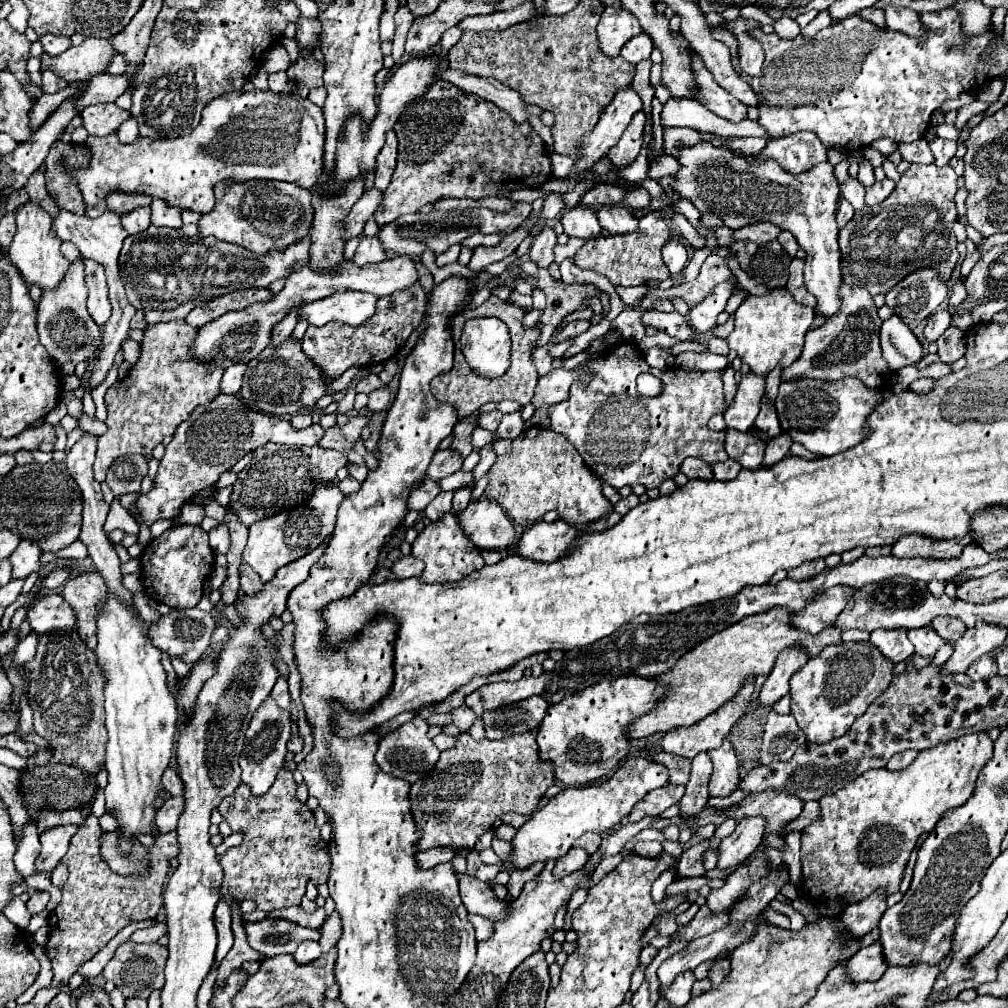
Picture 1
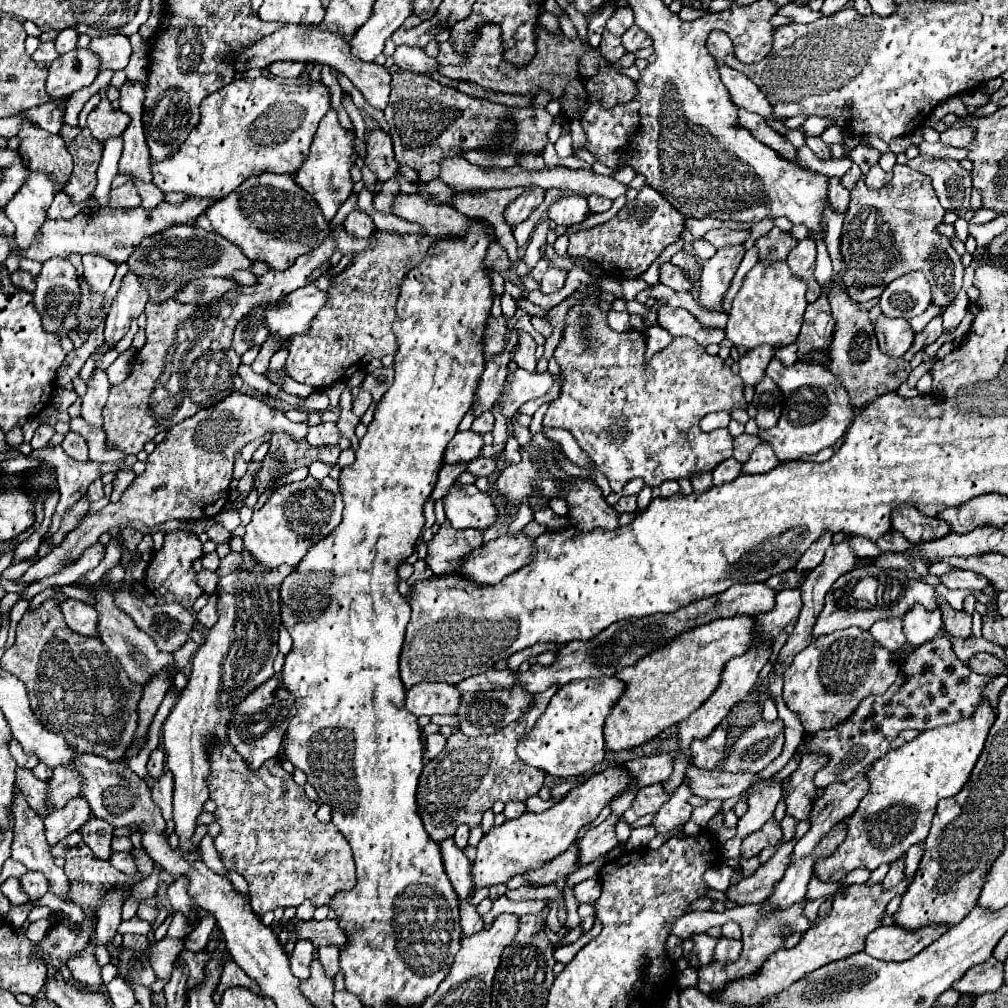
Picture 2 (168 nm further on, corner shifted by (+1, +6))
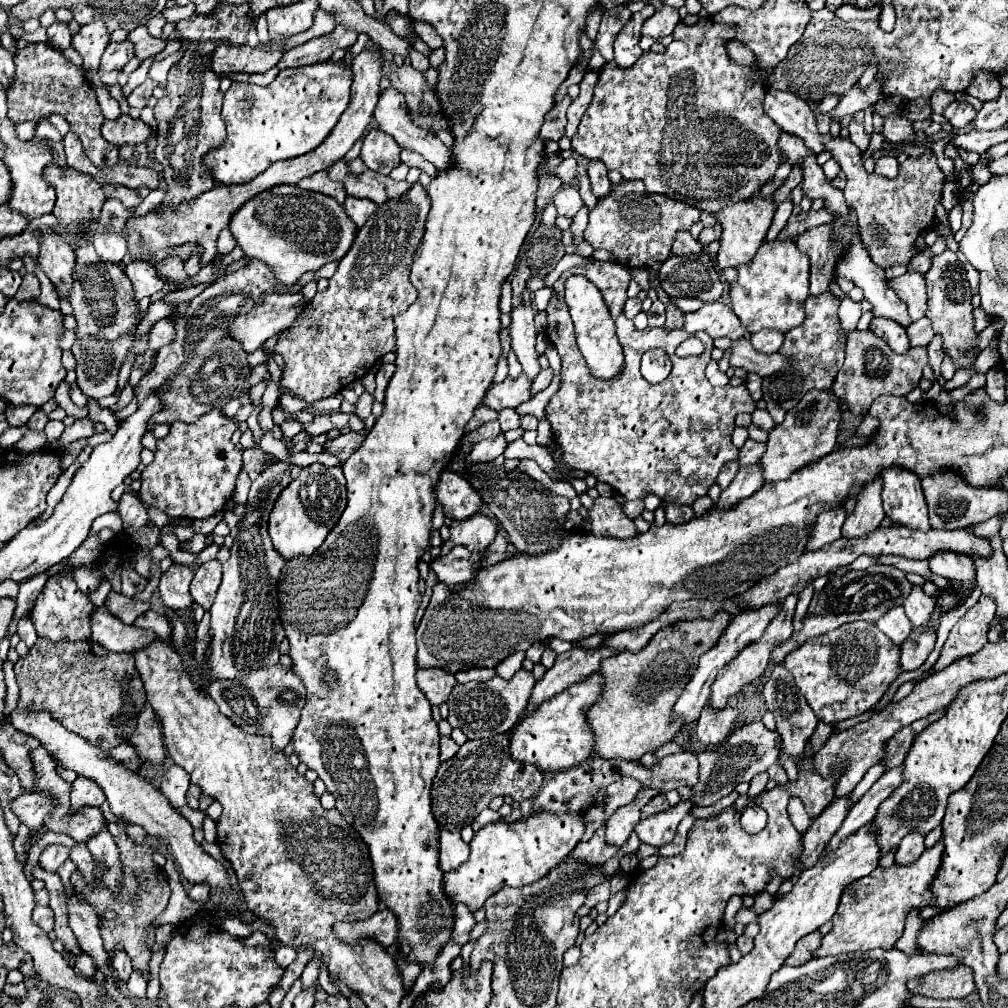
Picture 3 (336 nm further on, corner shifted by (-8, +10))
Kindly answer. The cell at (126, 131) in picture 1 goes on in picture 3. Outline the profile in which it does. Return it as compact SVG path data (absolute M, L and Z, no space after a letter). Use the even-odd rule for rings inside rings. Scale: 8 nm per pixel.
M105 200L93 242L101 260L107 260L111 264L121 264L123 256L127 254L124 227L130 215L130 211L123 208L119 200Z

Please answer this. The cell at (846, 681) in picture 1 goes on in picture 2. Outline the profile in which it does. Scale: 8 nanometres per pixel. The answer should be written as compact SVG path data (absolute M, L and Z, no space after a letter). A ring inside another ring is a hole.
M852 626L812 638L806 650L794 656L794 662L782 674L784 702L800 716L804 730L814 734L842 724L864 698L882 696L894 684L896 676L898 664L894 664L894 654L882 648L870 632Z

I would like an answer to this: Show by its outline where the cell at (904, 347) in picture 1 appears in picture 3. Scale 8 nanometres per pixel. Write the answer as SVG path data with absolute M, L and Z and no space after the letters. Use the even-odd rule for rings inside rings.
M873 318L873 322L871 322L869 328L871 328L879 338L883 338L883 340L889 344L889 348L891 348L893 352L897 352L897 354L903 354L903 352L907 352L907 350L911 348L907 330L905 330L901 324L893 322L893 320Z

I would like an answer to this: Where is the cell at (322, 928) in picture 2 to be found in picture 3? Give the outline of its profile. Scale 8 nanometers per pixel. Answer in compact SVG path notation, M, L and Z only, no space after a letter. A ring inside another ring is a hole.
M383 910L383 912L375 912L375 916L367 920L335 924L333 932L335 936L339 936L339 940L345 940L345 944L355 944L355 940L371 938L371 940L379 940L379 944L383 946L391 946L397 938L397 920L393 912Z

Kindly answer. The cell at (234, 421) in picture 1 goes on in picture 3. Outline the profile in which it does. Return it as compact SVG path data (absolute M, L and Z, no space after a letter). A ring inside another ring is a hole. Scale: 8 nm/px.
M219 410L207 412L193 424L187 424L187 422L171 424L169 434L165 438L157 440L155 460L149 466L145 466L145 470L141 472L139 500L143 502L143 506L157 508L157 510L165 512L167 516L181 516L181 518L191 518L191 520L209 518L217 512L223 512L235 492L235 482L243 468L241 450L231 442L233 432L239 428L237 424L239 422L235 418L227 418Z

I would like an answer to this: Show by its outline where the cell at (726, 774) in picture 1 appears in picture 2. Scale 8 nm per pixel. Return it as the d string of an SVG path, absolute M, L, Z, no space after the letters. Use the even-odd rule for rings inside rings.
M720 726L706 740L692 740L690 752L694 764L698 764L698 768L714 770L724 756L724 746L726 746L726 730Z

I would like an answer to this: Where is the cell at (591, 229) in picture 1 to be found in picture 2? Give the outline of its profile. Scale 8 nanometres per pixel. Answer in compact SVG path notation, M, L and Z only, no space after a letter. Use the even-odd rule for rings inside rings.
M570 194L570 196L562 196L558 198L550 208L548 208L548 218L556 224L564 224L564 226L576 226L582 224L588 216L588 204L584 196L578 194Z

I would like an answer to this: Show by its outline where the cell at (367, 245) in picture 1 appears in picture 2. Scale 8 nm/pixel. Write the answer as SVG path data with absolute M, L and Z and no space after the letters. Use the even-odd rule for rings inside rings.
M352 210L344 220L344 228L348 234L352 234L356 238L368 238L370 232L374 230L374 222L368 214L364 214L360 210Z

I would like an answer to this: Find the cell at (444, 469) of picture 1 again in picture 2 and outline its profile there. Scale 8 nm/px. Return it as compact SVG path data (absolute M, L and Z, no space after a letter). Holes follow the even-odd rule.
M458 432L452 442L448 444L446 452L444 452L444 462L446 464L456 464L456 462L462 462L462 460L474 460L474 458L480 458L482 454L482 448L484 448L484 440L482 440L482 434L478 432Z

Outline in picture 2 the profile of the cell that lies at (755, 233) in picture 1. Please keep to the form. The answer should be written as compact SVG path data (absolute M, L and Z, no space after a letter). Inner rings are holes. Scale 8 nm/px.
M710 230L706 232L702 238L706 242L710 242L714 248L722 248L722 246L730 246L730 244L742 244L746 242L750 236L750 232L738 232L738 230Z

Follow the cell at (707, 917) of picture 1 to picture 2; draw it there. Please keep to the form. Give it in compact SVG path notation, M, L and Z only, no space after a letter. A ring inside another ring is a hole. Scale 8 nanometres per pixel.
M792 838L790 842L784 842L774 852L774 856L764 866L760 866L750 878L742 878L736 886L730 886L728 900L738 902L740 906L766 900L772 894L776 882L782 880L786 868L790 866L794 846L796 846L796 838Z

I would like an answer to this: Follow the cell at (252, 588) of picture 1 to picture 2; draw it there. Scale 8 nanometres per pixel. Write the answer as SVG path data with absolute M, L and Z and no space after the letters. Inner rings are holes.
M230 552L228 556L224 556L224 558L220 560L220 566L218 566L216 572L218 572L220 576L226 576L226 574L234 572L234 568L238 568L238 562L240 562L240 554Z

